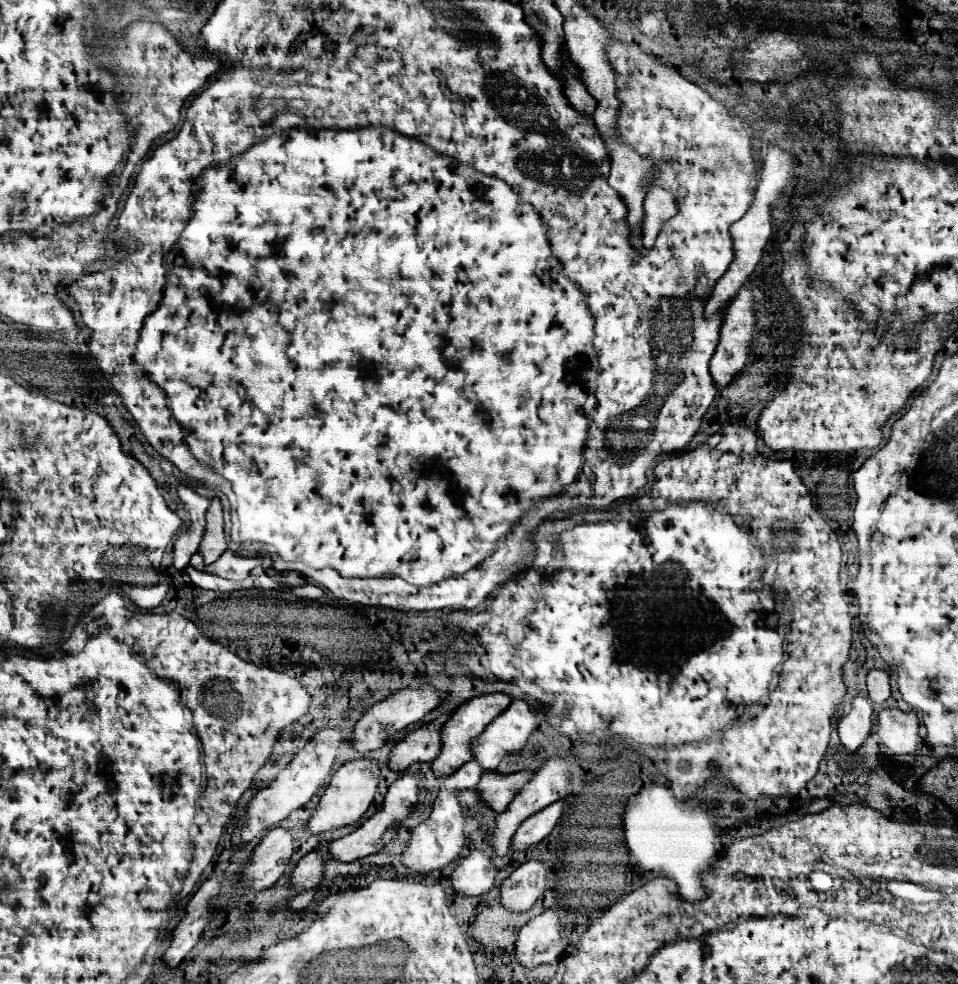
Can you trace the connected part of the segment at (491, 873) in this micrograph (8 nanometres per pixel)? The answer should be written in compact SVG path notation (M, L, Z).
M473 851L469 857L463 857L455 865L449 881L455 893L473 897L473 895L483 895L493 887L495 873L497 869L493 861L485 857L481 851Z

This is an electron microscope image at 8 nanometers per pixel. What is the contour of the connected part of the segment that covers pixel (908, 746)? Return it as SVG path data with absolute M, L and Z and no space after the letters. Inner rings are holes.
M883 709L877 717L877 735L897 755L915 753L919 721L915 713L901 709Z

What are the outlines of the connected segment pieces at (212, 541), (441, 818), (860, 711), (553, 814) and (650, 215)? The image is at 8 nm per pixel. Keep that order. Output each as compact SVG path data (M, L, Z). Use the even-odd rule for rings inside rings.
M215 497L211 499L211 507L207 511L207 527L205 527L203 541L199 545L199 553L203 561L213 563L223 555L225 549L227 549L227 541L223 533L223 505Z
M472 760L462 765L455 773L448 776L435 799L433 805L433 813L427 821L423 821L421 825L417 825L415 829L411 829L411 839L405 847L405 851L401 853L401 863L415 875L427 875L435 869L443 869L445 865L453 863L459 859L459 853L465 847L465 833L463 833L463 825L465 825L465 817L457 798L457 792L463 789L474 789L479 782L483 773L483 769Z
M857 697L853 701L849 715L845 715L837 723L841 743L849 753L855 753L863 745L863 741L869 737L871 727L873 727L873 709L869 701L863 697Z
M557 801L549 807L545 807L543 811L531 815L527 821L523 821L523 825L515 831L515 837L511 841L511 851L525 851L531 845L539 843L541 839L545 839L553 827L557 825L559 817L563 815L563 801Z
M651 187L645 197L645 217L643 217L643 245L653 247L661 225L677 213L677 203L671 191Z

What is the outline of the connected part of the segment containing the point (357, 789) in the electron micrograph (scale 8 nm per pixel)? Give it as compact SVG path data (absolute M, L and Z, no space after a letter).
M355 759L351 763L345 763L325 787L315 813L305 823L305 831L309 835L321 835L321 833L343 829L357 823L373 803L373 797L377 791L377 777L379 777L379 767L371 759Z

